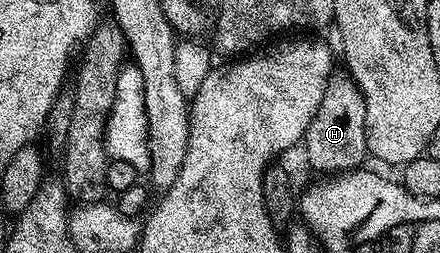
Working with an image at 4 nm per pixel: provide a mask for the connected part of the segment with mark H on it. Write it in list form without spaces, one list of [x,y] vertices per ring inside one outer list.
[[[346,74],[338,75],[331,75],[324,90],[324,102],[320,102],[320,110],[316,110],[316,118],[312,118],[304,137],[306,160],[312,167],[319,168],[322,174],[358,170],[368,160],[366,103],[354,80]]]

